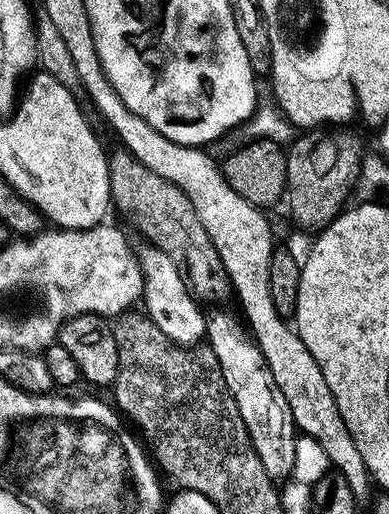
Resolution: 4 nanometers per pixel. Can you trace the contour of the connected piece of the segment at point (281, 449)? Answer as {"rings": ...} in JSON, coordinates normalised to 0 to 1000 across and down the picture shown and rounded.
{"rings":[[[581,611],[542,617],[535,626],[535,673],[563,696],[586,755],[604,770],[617,807],[635,827],[648,864],[676,897],[679,911],[707,934],[743,932],[756,918],[761,875],[761,831],[751,794],[740,794],[730,763],[720,763],[699,724],[684,714],[684,702],[661,665],[614,621],[612,626]]]}

